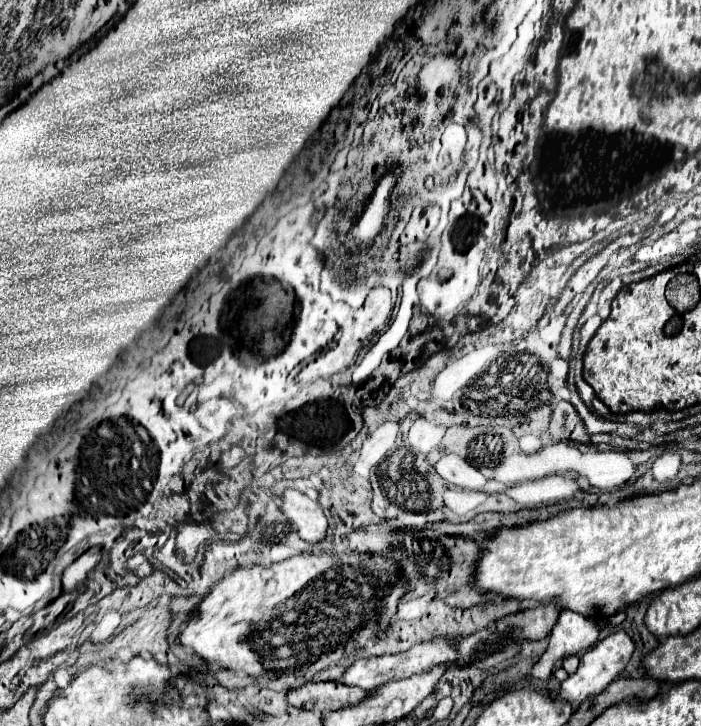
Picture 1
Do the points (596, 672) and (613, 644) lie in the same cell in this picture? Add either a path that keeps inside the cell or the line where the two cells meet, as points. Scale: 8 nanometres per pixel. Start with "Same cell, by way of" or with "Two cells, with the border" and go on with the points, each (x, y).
Same cell, by way of (597, 664), (613, 652)

